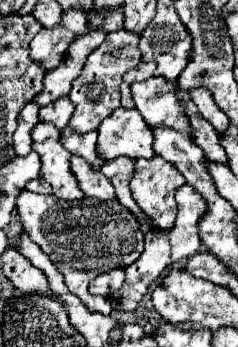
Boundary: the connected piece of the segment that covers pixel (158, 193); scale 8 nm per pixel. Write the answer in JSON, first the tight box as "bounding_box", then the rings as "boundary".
{"bounding_box":[130,155,180,231],"boundary":[[[154,155],[154,159],[136,159],[134,175],[130,179],[130,191],[134,201],[138,203],[142,213],[150,219],[154,229],[170,231],[170,227],[174,227],[176,211],[178,211],[174,195],[178,187],[180,187],[180,173],[170,163],[166,163],[166,159],[162,159],[160,155]]]}

